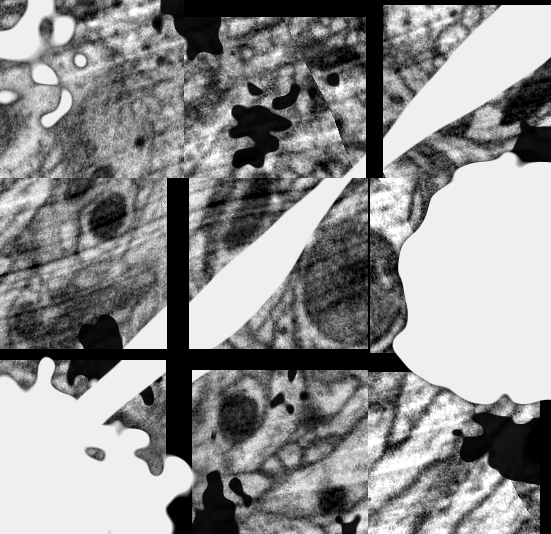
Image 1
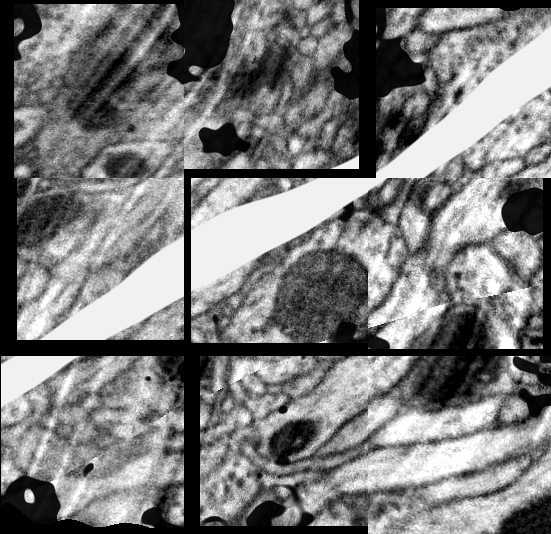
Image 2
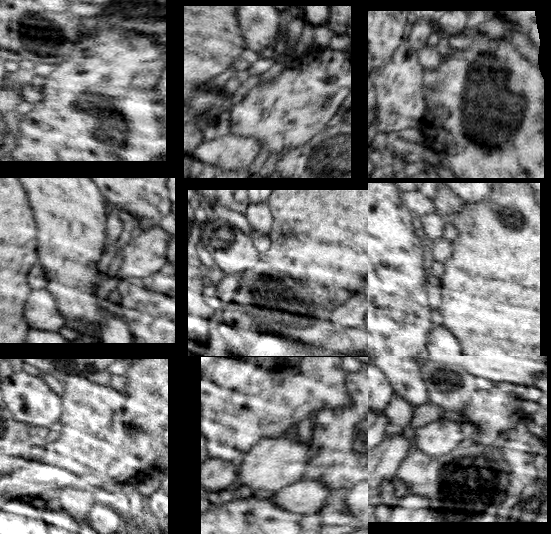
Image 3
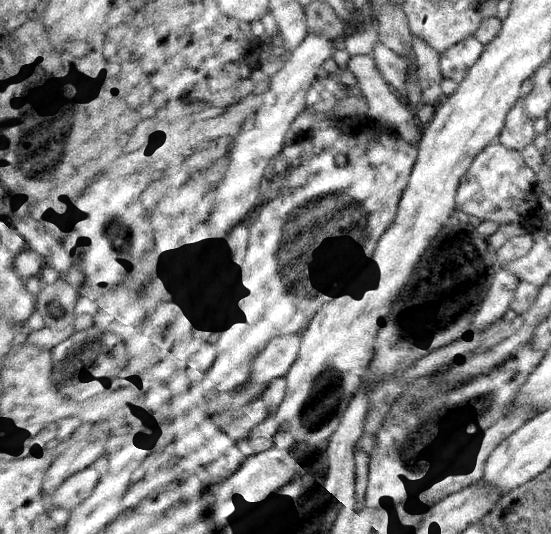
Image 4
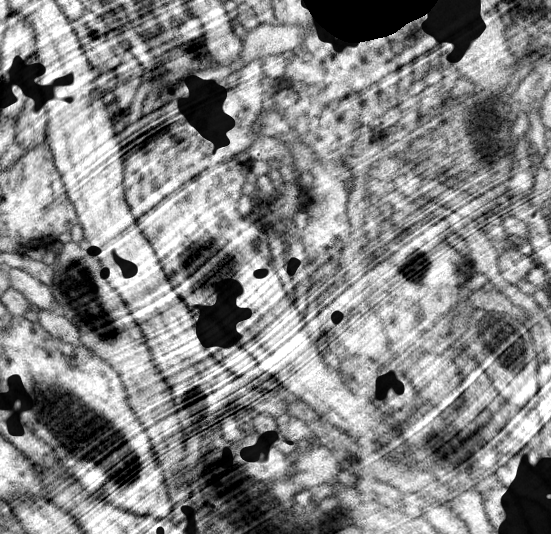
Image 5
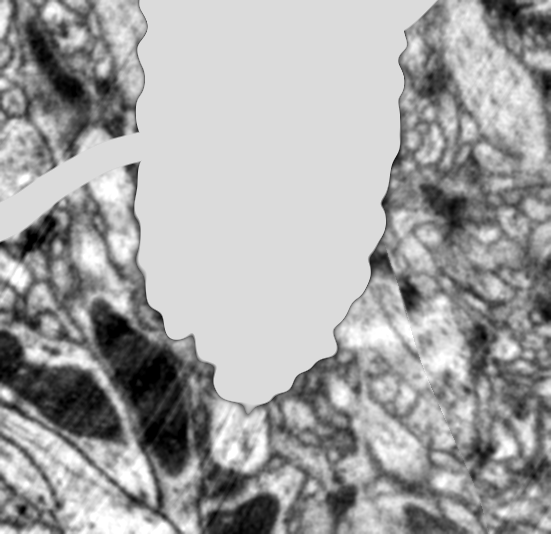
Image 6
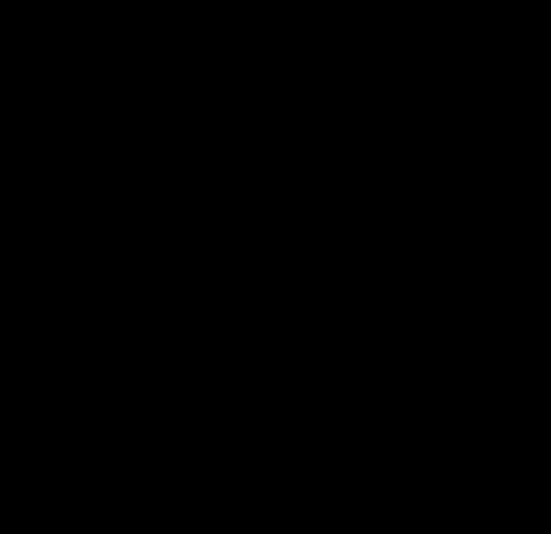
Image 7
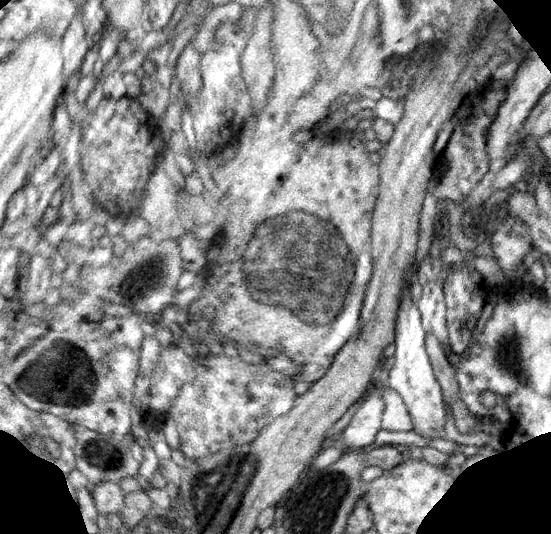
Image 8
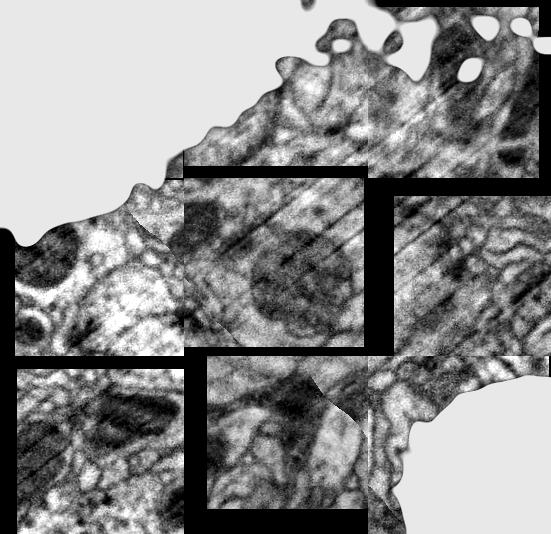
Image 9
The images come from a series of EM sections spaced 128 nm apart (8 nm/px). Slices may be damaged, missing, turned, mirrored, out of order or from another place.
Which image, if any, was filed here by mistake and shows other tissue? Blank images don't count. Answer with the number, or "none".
3

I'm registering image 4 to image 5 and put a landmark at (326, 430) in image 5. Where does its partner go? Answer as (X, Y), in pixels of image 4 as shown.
(230, 431)

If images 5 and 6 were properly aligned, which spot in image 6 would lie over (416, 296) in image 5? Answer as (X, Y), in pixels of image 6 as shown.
(427, 341)

